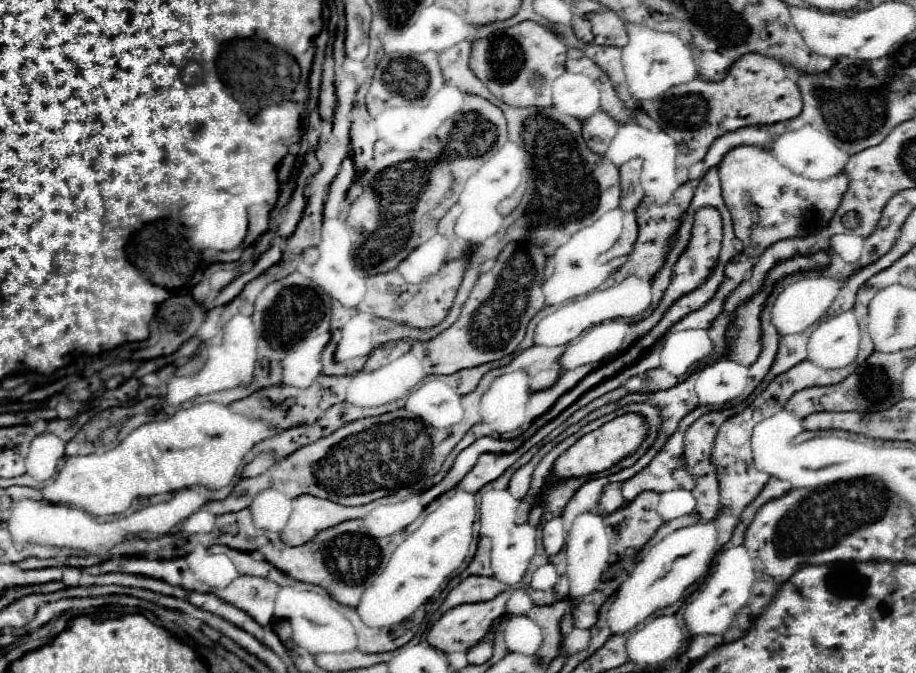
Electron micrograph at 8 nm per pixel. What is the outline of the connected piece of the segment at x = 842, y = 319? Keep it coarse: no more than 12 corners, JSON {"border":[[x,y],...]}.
{"border":[[853,311],[823,319],[809,337],[809,361],[841,369],[859,355]]}

